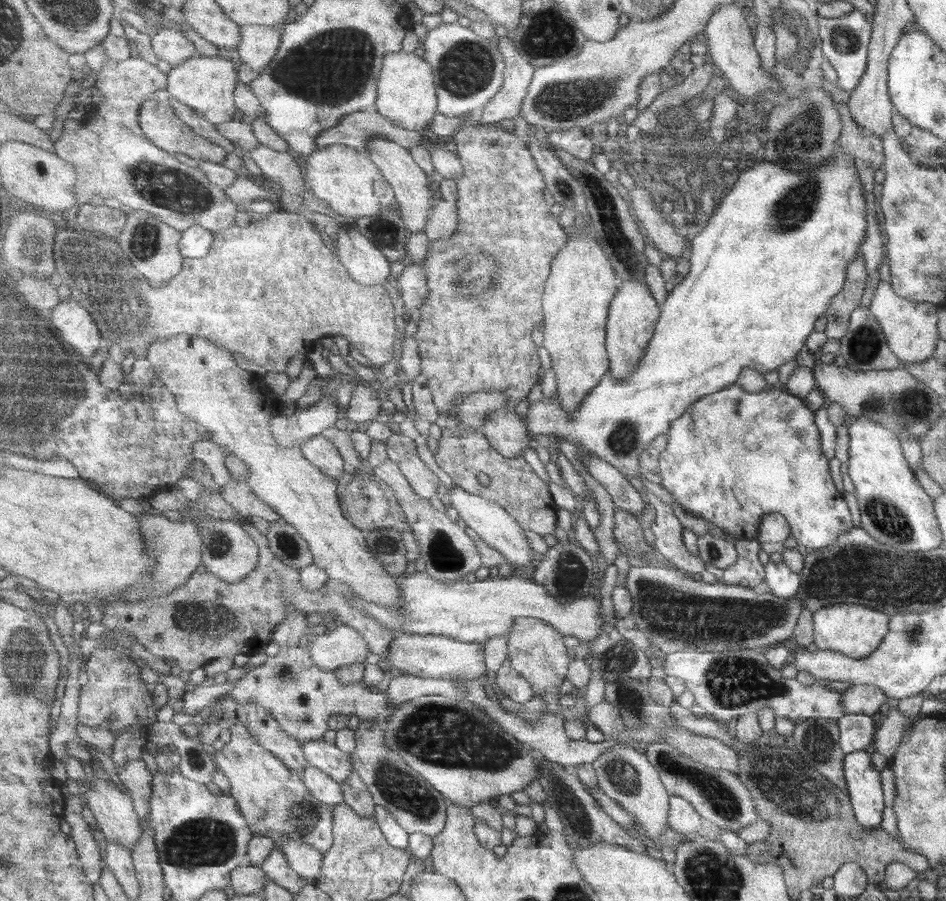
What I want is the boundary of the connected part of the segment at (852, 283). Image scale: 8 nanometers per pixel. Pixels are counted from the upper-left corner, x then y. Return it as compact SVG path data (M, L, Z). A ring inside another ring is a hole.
M858 252L856 259L846 264L841 291L831 298L823 314L826 318L824 333L828 339L838 341L844 335L849 324L850 312L860 306L866 278L864 260Z

